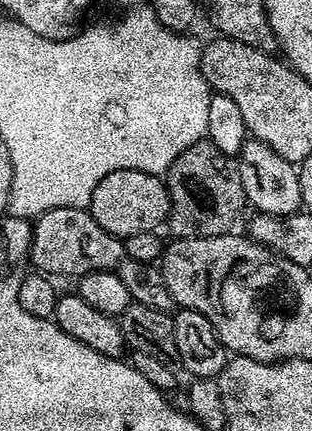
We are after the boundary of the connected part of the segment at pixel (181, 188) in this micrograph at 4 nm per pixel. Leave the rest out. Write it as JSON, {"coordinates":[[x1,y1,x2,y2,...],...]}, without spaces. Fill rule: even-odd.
{"coordinates":[[208,139,193,143,167,169,167,190,171,196,169,226,176,238,216,237,232,232,239,212,248,208,245,187,241,187,238,164]]}

